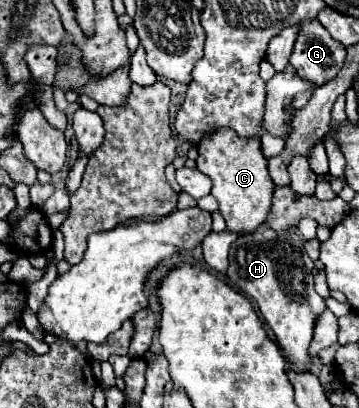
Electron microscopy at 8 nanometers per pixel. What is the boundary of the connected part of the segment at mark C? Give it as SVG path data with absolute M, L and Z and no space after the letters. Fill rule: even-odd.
M218 128L214 134L206 136L198 144L198 154L200 156L196 160L198 164L196 168L212 180L210 194L218 200L220 204L218 212L226 220L228 230L246 234L262 226L272 210L272 198L276 186L268 174L268 160L260 150L260 142L240 138L230 128Z

